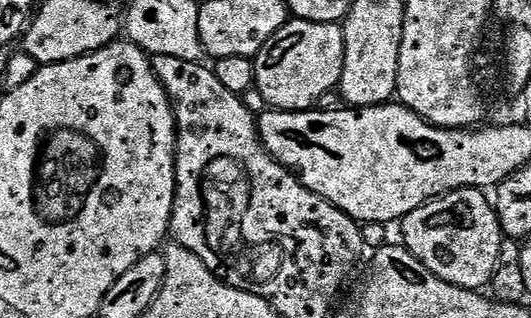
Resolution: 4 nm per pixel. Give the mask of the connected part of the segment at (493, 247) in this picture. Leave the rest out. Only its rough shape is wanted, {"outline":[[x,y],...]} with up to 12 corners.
{"outline":[[483,191],[404,232],[437,279],[482,289],[506,238]]}

